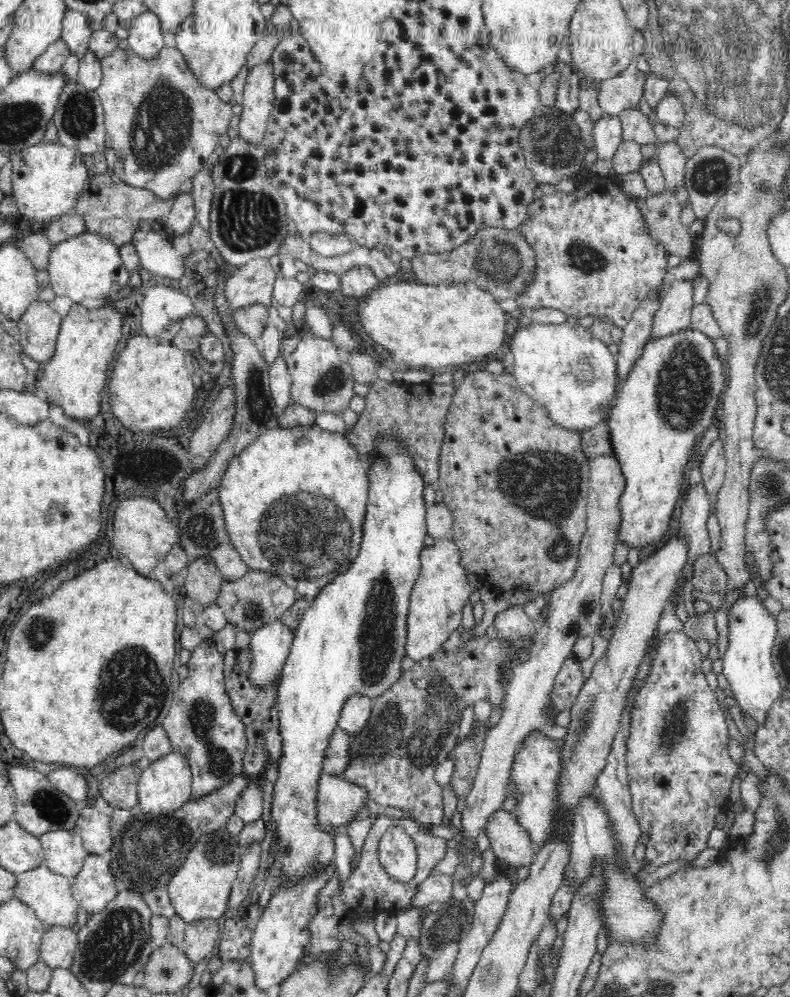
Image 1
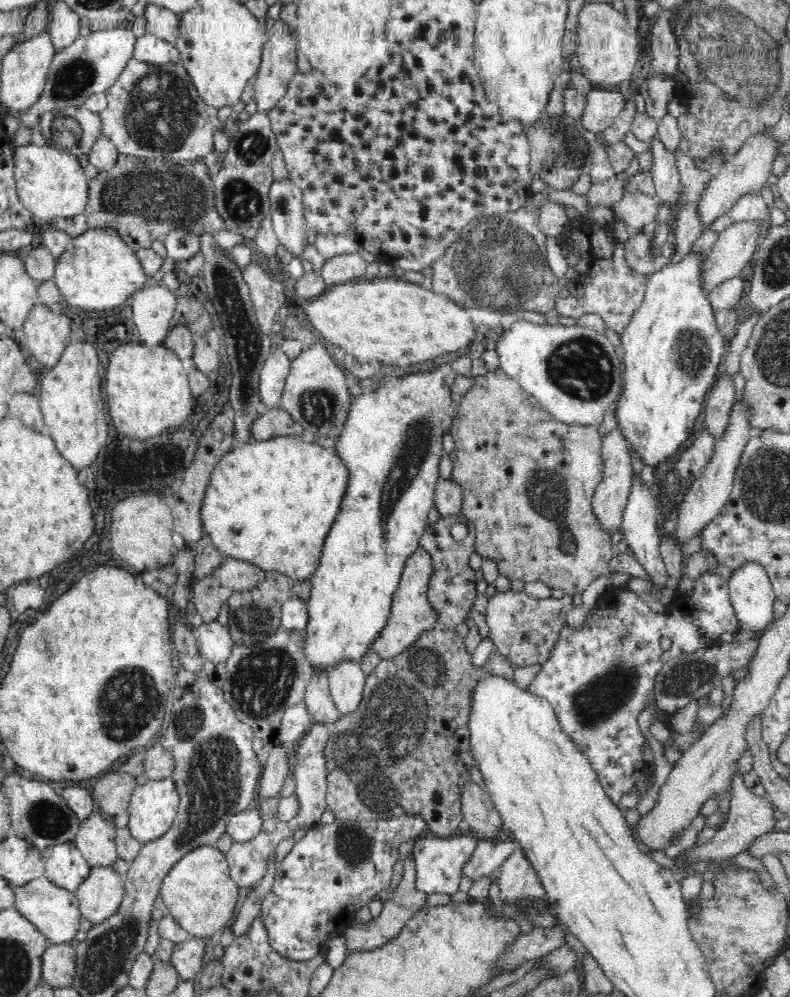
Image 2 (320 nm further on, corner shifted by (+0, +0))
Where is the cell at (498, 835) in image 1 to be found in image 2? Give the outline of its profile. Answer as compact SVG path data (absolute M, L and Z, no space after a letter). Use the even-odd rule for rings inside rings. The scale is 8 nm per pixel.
M466 782L461 788L462 818L476 832L478 839L498 839L504 833L498 833L503 825L502 817L493 805L492 799L475 782Z

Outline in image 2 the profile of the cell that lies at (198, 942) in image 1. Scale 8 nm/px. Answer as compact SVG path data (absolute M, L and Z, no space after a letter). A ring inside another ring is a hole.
M189 935L186 942L175 944L170 963L176 969L179 980L190 981L202 971L202 956L205 952L203 941L203 938Z

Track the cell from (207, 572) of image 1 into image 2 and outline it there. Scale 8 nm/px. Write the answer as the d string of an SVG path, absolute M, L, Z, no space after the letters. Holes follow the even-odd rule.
M214 574L202 580L194 579L191 584L190 600L196 605L204 623L216 621L220 614L223 602L220 599L221 585L222 582Z

